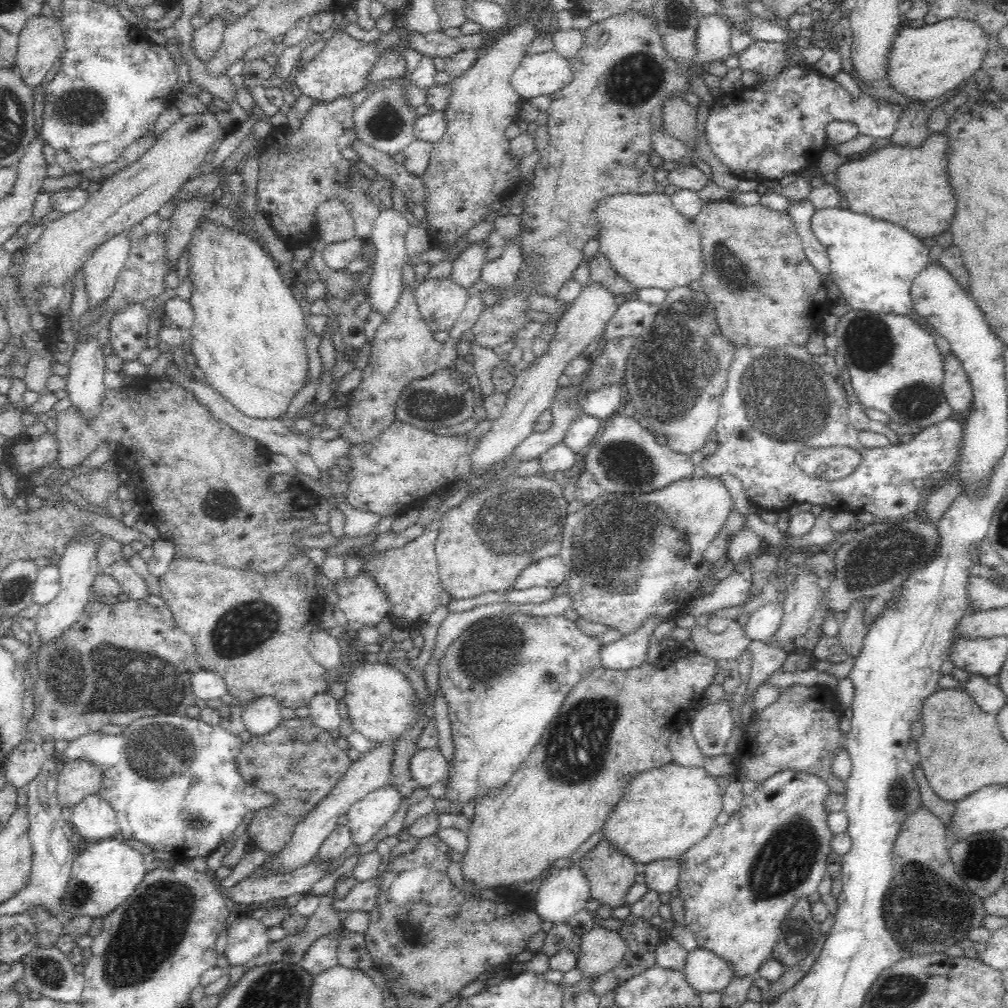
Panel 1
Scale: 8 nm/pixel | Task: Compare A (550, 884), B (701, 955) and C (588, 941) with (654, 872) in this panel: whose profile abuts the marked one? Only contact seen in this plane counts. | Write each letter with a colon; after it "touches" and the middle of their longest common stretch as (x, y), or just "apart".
A: apart
B: apart
C: apart

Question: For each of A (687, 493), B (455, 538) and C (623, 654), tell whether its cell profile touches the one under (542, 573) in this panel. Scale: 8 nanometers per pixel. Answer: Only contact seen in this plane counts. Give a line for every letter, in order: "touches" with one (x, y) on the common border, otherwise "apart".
A: touches (564, 566)
B: touches (532, 563)
C: apart

